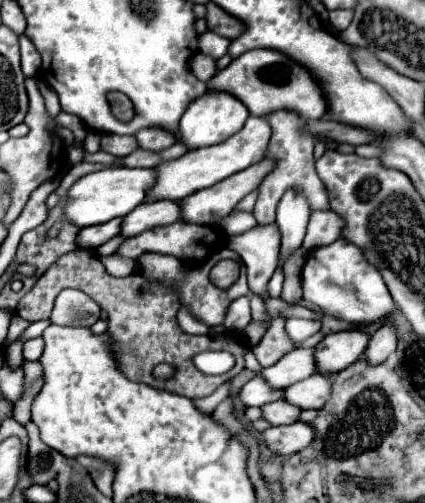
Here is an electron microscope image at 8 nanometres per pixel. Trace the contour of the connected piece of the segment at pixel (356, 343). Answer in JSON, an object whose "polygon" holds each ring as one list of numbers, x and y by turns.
{"polygon":[[360,330,336,332,322,338,314,348,314,362,318,374,336,374,356,362,368,346,370,336]]}

